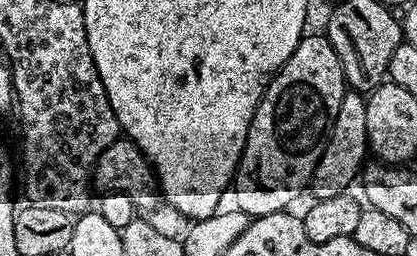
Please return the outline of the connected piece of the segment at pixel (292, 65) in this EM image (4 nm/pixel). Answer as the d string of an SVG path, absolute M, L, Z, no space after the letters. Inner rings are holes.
M306 33L301 43L275 77L257 105L249 125L237 172L233 175L231 194L237 197L236 209L253 218L288 211L289 206L313 181L315 164L333 129L335 112L347 92L345 73L335 48L324 33Z

